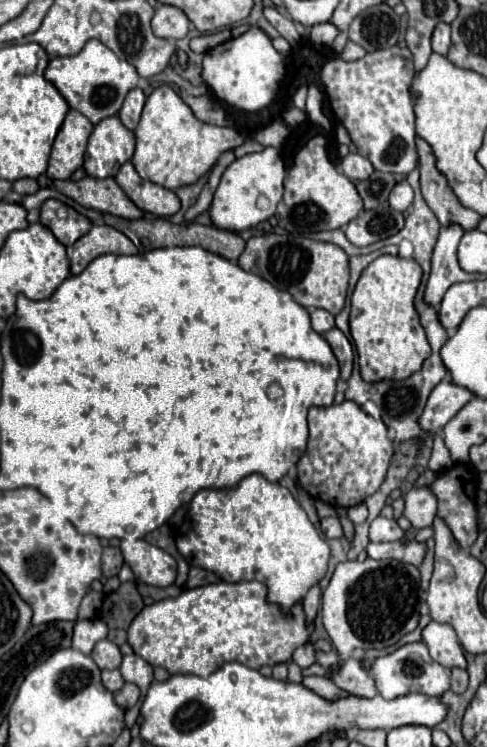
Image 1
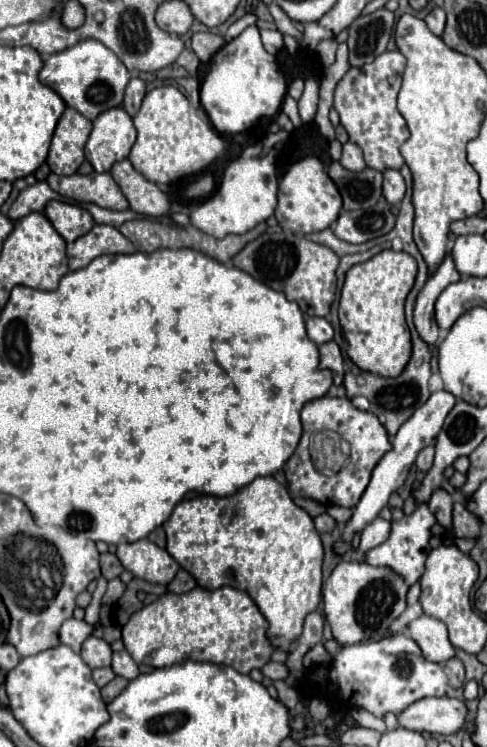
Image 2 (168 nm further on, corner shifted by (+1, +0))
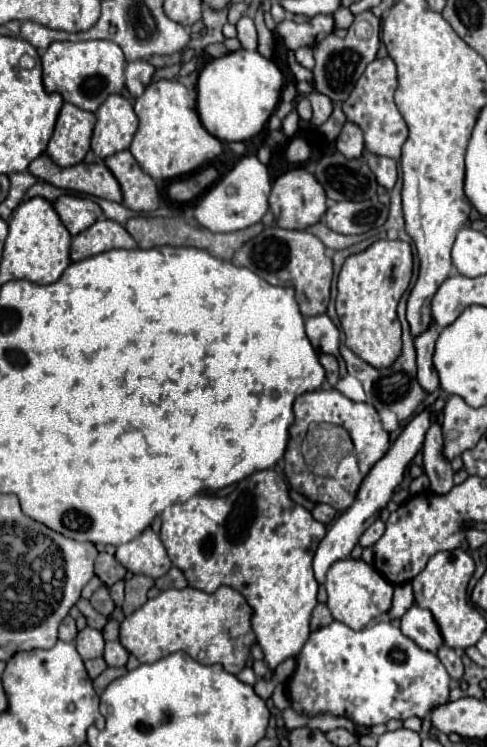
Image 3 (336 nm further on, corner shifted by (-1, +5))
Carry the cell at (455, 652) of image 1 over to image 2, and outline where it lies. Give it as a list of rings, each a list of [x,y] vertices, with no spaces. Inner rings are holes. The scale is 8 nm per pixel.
[[[422,614],[414,622],[410,622],[408,634],[422,648],[422,654],[426,660],[432,660],[436,664],[444,664],[450,658],[454,658],[454,654],[456,654],[450,638],[448,638],[446,624],[436,618]]]

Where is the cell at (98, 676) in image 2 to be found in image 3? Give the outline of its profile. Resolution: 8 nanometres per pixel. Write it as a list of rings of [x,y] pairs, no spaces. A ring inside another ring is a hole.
[[[98,657],[98,659],[90,659],[90,661],[84,661],[84,667],[86,667],[86,671],[88,671],[88,675],[94,679],[94,677],[98,677],[108,665],[106,665],[106,661],[102,659],[102,657]]]

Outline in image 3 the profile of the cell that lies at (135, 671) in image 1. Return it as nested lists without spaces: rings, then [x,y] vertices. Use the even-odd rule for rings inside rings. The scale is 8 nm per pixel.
[[[106,641],[104,661],[108,667],[124,667],[128,661],[128,651],[120,645],[120,641]]]

